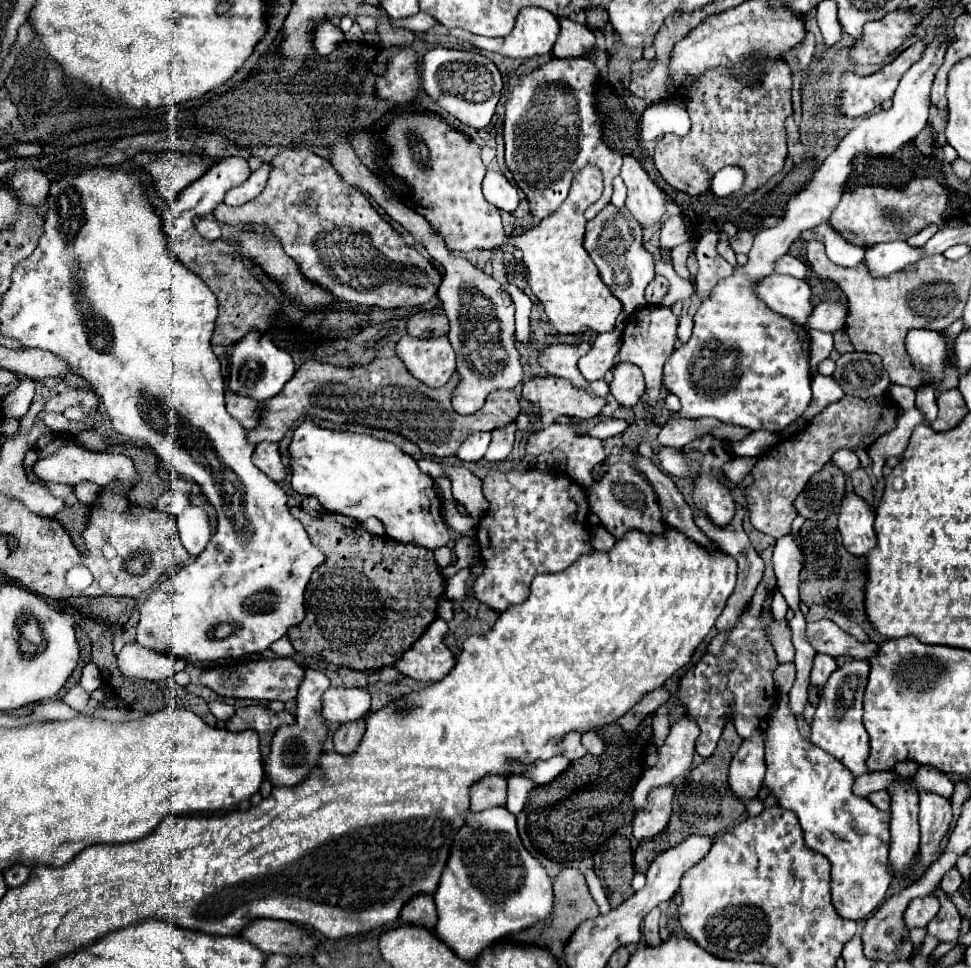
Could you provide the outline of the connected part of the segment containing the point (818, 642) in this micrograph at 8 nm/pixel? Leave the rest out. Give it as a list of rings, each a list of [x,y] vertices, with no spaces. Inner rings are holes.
[[[821,619],[817,623],[807,625],[807,639],[817,653],[827,653],[831,657],[855,657],[855,659],[869,659],[877,653],[879,645],[869,641],[861,643],[855,637],[841,631],[833,621]]]

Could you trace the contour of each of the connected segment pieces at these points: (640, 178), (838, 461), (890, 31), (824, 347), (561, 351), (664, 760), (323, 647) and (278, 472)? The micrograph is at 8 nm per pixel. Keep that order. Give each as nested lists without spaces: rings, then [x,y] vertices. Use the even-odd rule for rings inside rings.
[[[631,155],[623,157],[621,177],[629,189],[625,207],[633,213],[633,217],[637,217],[641,227],[645,229],[659,223],[659,219],[665,213],[665,195],[649,179],[649,175],[635,157]]]
[[[849,449],[837,451],[831,461],[833,461],[839,469],[843,469],[847,475],[851,475],[851,473],[859,467],[859,457],[857,457],[853,451],[849,451]]]
[[[895,9],[883,19],[865,23],[863,41],[849,49],[853,65],[881,65],[923,23],[923,13]]]
[[[811,331],[811,369],[815,373],[817,365],[829,357],[833,349],[833,335],[831,333],[821,333],[821,331]]]
[[[583,341],[579,345],[551,345],[541,349],[539,355],[539,363],[541,367],[555,377],[565,377],[569,379],[575,387],[585,389],[593,395],[605,395],[605,391],[609,391],[609,385],[605,381],[595,381],[595,383],[587,383],[579,369],[577,369],[577,361],[591,349],[589,341]]]
[[[683,717],[671,727],[669,737],[659,747],[657,765],[649,769],[649,773],[637,783],[633,791],[633,803],[637,809],[647,801],[649,789],[659,785],[669,785],[673,779],[677,779],[691,767],[697,737],[699,737],[699,725],[689,717]]]
[[[299,513],[299,519],[303,523],[303,527],[309,531],[309,537],[311,537],[311,543],[315,547],[319,547],[327,561],[323,565],[319,565],[307,585],[307,591],[305,591],[305,619],[299,627],[291,627],[287,637],[293,645],[295,651],[303,653],[303,655],[309,655],[309,657],[315,657],[315,659],[323,659],[327,663],[333,663],[337,667],[343,667],[343,669],[353,669],[353,671],[369,671],[369,669],[379,669],[379,667],[387,667],[387,665],[393,665],[393,653],[405,653],[421,635],[423,631],[437,619],[437,597],[445,591],[445,579],[441,577],[439,573],[439,567],[433,559],[433,551],[427,551],[425,547],[413,547],[413,545],[403,545],[399,541],[393,541],[391,537],[379,537],[379,535],[371,535],[365,531],[365,527],[355,521],[355,519],[349,519],[345,515],[335,515],[335,513],[325,513],[317,519],[305,515],[305,513]]]
[[[267,441],[259,443],[255,453],[253,453],[253,463],[273,481],[277,481],[277,483],[285,481],[287,471],[285,471],[285,465],[281,461],[281,453],[279,453],[277,443],[267,443]]]

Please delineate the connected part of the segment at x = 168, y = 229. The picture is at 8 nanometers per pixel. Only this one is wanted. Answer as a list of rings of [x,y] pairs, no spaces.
[[[225,157],[223,161],[215,163],[199,181],[191,183],[187,189],[183,189],[183,193],[179,195],[179,199],[175,201],[175,205],[171,205],[171,207],[163,213],[163,233],[165,233],[165,237],[167,237],[169,241],[171,241],[171,239],[179,239],[189,227],[193,227],[193,225],[189,225],[193,217],[209,215],[217,205],[221,205],[223,195],[225,195],[231,187],[241,185],[249,175],[251,175],[251,171],[249,171],[247,159],[243,159],[243,157]]]

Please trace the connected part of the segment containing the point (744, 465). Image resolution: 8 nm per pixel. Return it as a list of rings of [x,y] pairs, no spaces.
[[[733,457],[731,461],[727,461],[723,465],[723,473],[725,473],[725,477],[729,477],[733,481],[741,481],[743,477],[749,475],[749,471],[753,469],[753,465],[757,461],[759,459],[751,459],[751,457]]]

